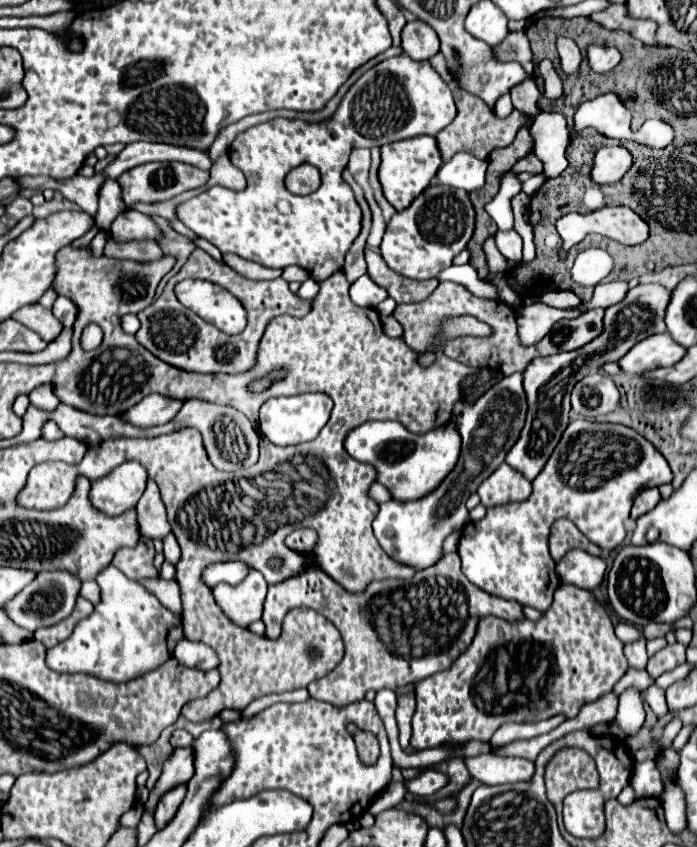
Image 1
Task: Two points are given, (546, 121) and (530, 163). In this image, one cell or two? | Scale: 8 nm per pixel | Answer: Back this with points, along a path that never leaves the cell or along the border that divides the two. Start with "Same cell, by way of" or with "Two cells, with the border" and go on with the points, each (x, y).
Two cells, with the border (533, 151), (541, 160), (541, 162), (543, 162), (544, 172)

